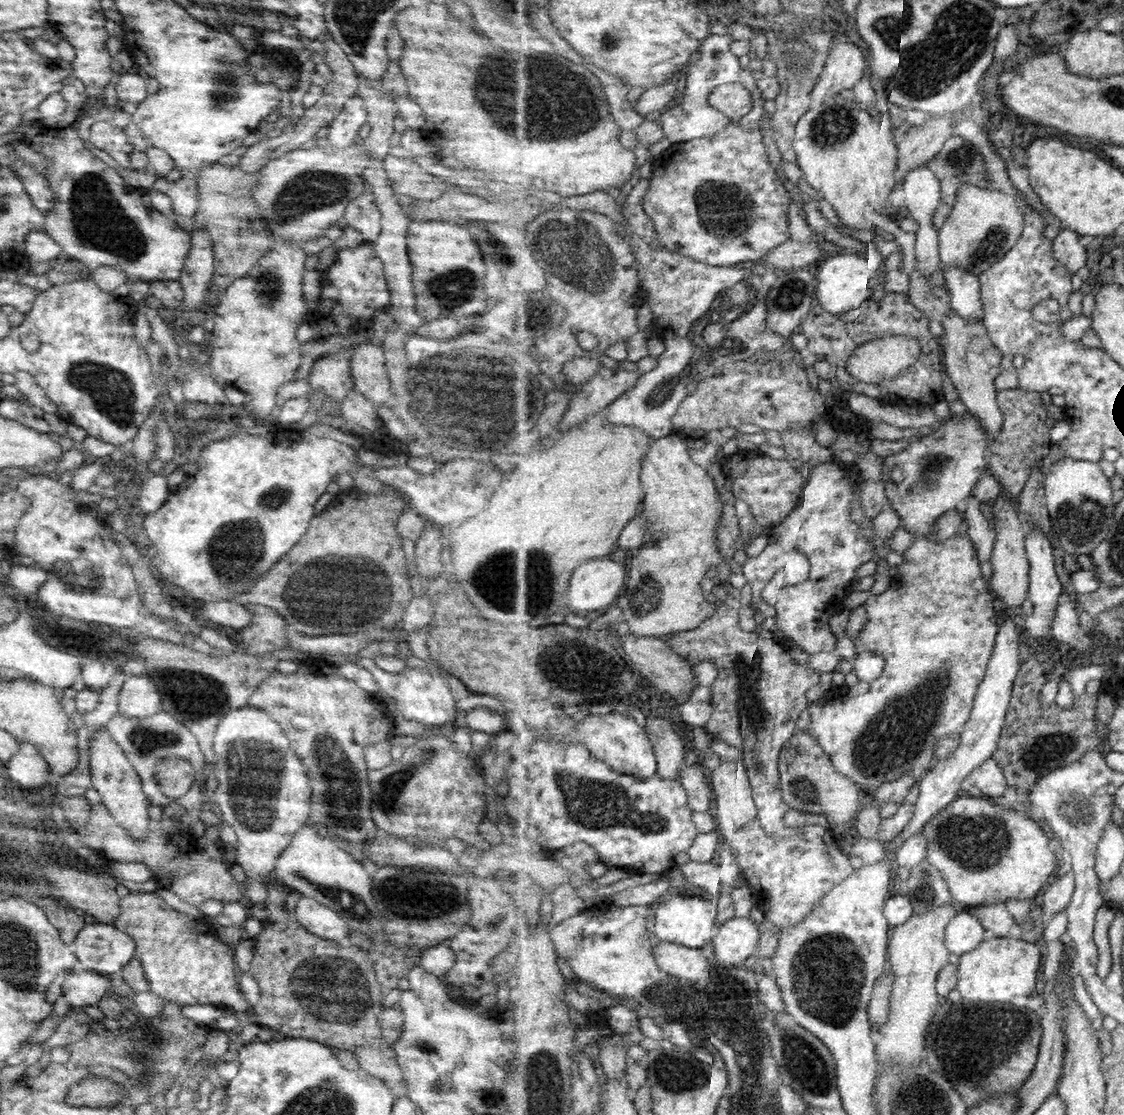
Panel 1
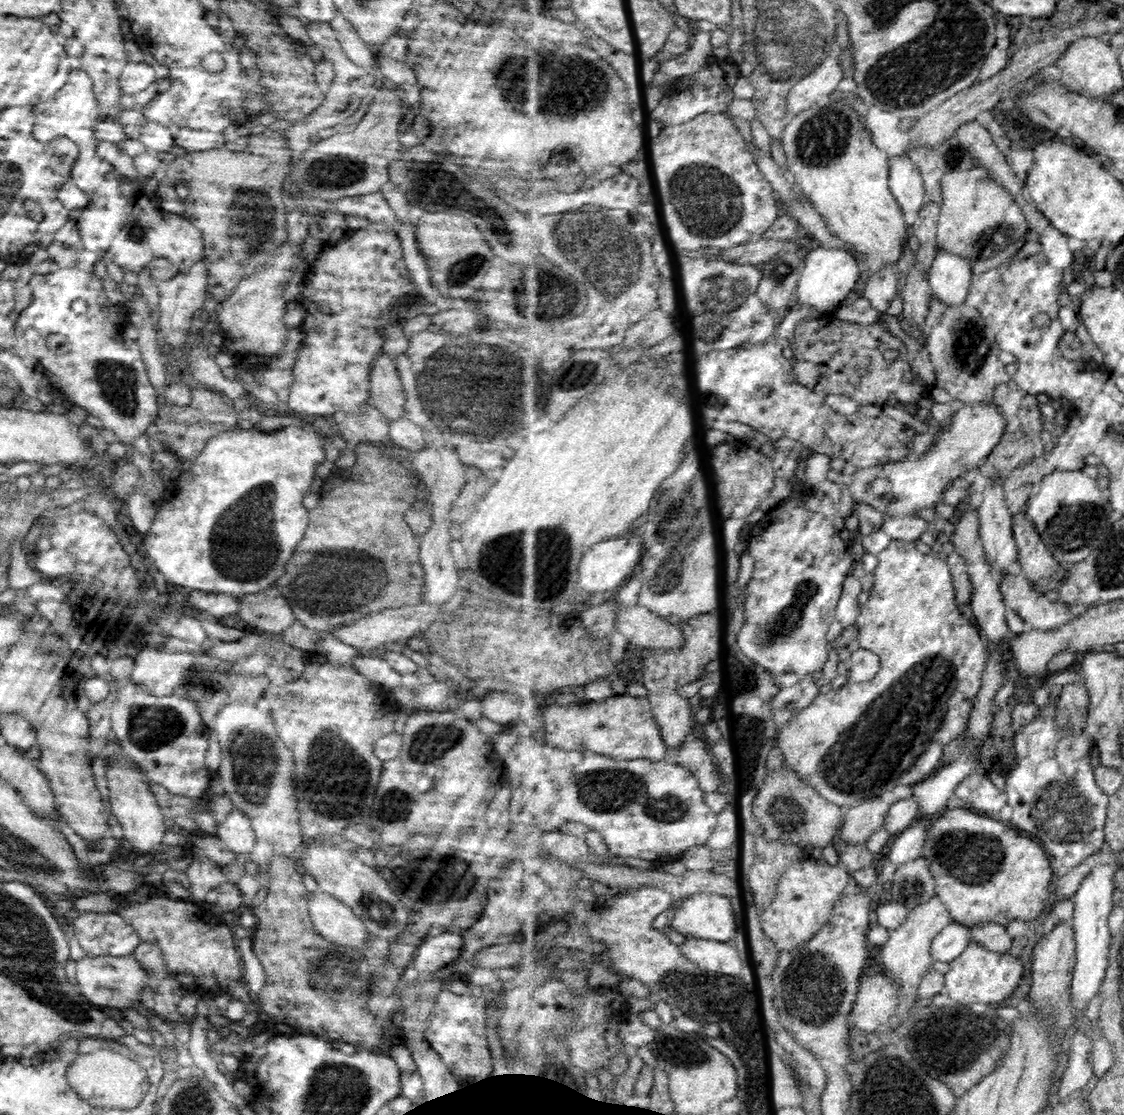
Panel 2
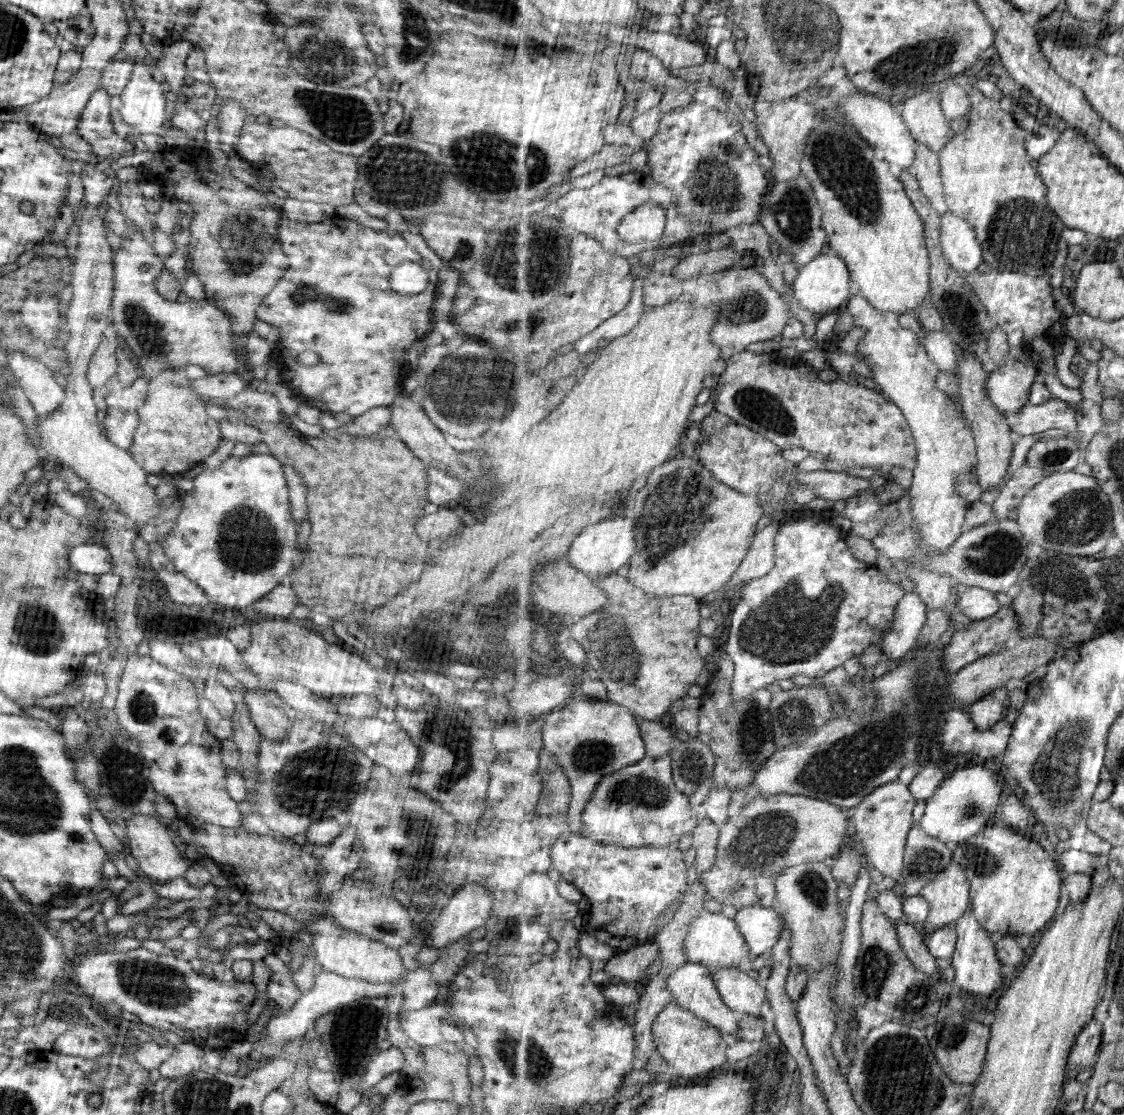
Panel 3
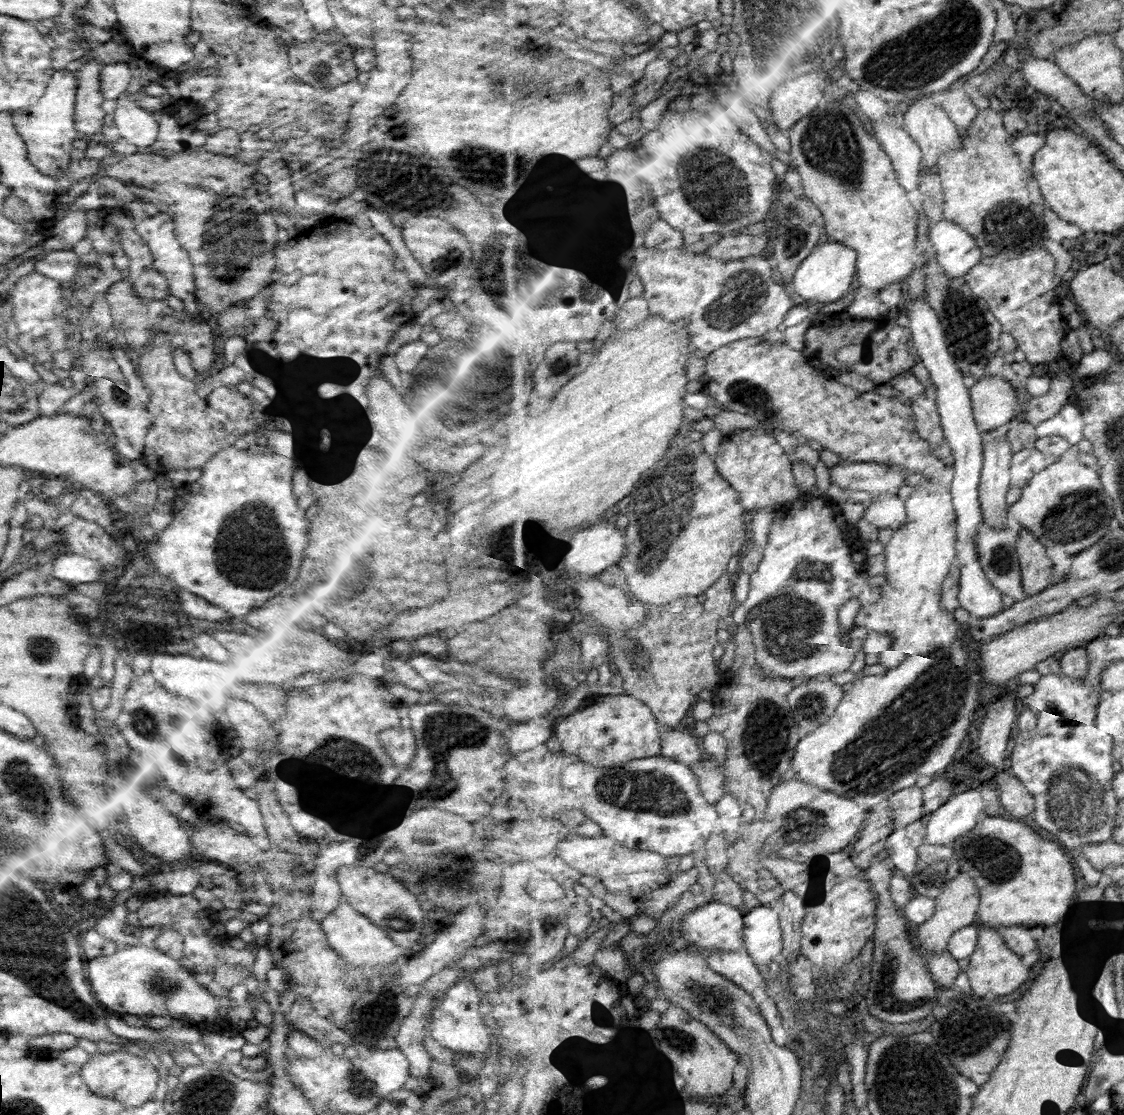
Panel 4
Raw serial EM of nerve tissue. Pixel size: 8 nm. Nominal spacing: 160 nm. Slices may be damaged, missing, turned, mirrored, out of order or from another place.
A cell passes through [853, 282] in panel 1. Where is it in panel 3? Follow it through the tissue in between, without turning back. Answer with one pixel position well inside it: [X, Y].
[823, 286]

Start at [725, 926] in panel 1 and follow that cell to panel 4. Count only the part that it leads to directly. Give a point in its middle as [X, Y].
[764, 933]

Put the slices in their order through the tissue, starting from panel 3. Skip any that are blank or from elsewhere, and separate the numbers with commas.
3, 4, 2, 1

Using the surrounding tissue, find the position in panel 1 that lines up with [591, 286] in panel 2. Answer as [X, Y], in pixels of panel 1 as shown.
[576, 298]

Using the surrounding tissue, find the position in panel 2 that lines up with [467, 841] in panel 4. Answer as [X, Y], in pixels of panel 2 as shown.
[458, 842]

